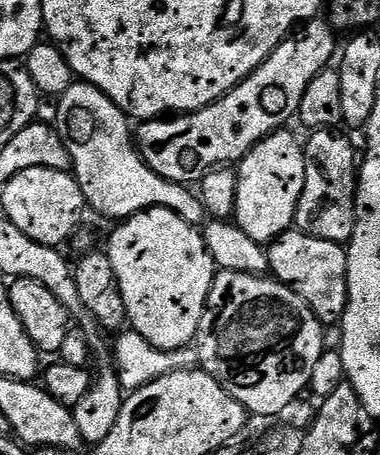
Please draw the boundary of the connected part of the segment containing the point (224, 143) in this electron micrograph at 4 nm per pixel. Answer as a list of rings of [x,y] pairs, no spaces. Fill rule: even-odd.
[[[316,18],[306,21],[299,31],[278,44],[273,54],[269,54],[269,58],[261,62],[261,66],[257,66],[257,70],[253,70],[249,78],[245,78],[217,102],[196,112],[171,114],[166,118],[142,121],[137,128],[137,149],[144,163],[161,178],[171,180],[173,183],[195,186],[205,174],[209,174],[214,168],[238,165],[239,161],[245,158],[245,154],[249,154],[249,150],[257,146],[257,142],[286,129],[290,125],[287,123],[290,120],[294,121],[299,115],[301,98],[305,98],[305,90],[309,82],[313,82],[313,78],[317,78],[317,74],[321,74],[321,70],[328,67],[337,56],[337,44],[335,48],[337,33],[326,19]]]

